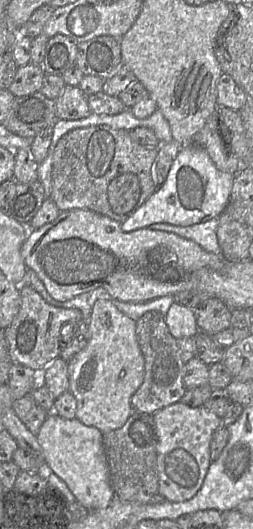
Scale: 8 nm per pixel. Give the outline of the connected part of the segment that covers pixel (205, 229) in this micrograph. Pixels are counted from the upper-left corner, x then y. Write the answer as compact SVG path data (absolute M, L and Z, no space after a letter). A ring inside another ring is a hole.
M214 217L205 222L195 223L188 226L172 225L168 223L155 223L148 227L153 230L177 234L181 237L192 240L208 252L221 254L221 247L217 238L218 224L218 217Z

